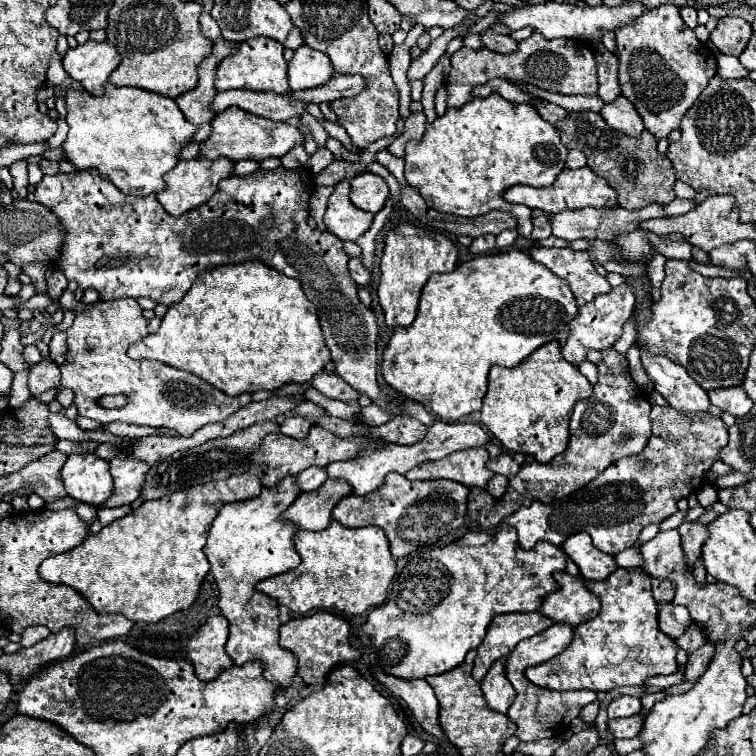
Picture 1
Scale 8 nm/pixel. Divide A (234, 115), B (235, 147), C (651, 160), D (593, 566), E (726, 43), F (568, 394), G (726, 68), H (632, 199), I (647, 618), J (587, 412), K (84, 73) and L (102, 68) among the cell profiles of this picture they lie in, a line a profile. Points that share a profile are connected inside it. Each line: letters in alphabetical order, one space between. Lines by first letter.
A B
C H
D
E
F
G
I
J
K L

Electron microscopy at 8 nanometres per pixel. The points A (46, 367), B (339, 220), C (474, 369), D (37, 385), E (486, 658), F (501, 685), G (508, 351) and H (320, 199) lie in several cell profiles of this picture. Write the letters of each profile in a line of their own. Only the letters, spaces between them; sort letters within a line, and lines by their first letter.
A D
B
C G
E
F
H

